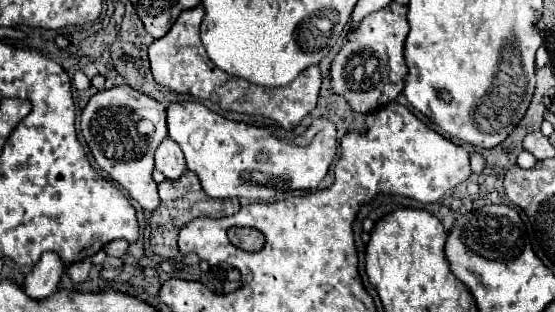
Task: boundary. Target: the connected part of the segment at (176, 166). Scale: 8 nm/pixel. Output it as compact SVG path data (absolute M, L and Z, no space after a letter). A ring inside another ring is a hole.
M169 137L161 141L161 147L155 151L155 169L159 169L167 179L179 179L181 173L185 173L185 159L183 151L177 147L177 143Z

